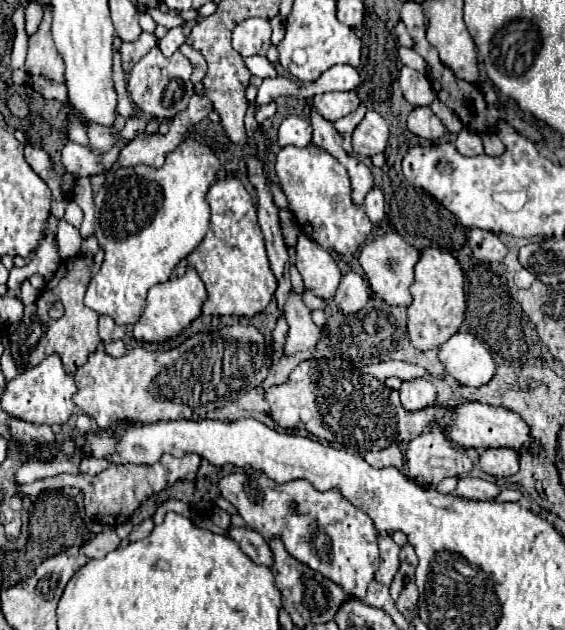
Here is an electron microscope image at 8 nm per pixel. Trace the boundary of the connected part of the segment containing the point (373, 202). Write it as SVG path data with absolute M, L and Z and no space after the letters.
M374 188L374 190L370 190L368 192L368 196L366 196L366 200L364 200L364 212L368 214L368 218L370 218L370 222L372 224L378 224L378 222L382 222L382 218L384 218L384 196L382 196L382 192L378 190L378 188Z

